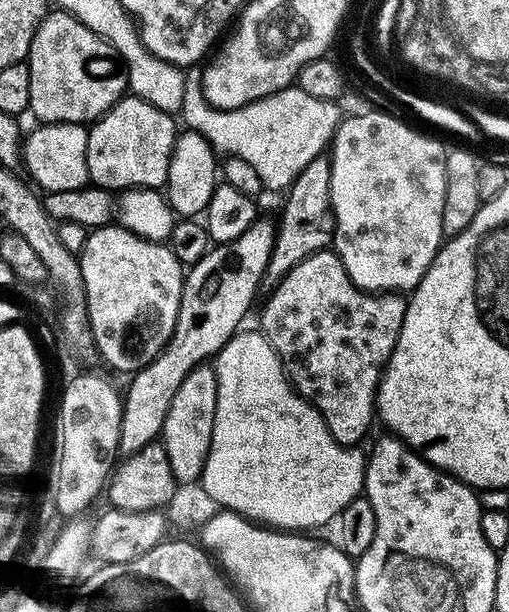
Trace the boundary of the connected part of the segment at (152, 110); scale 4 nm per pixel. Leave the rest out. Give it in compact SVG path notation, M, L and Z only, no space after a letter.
M124 95L103 117L89 126L87 167L89 180L100 189L161 190L166 184L169 159L176 136L175 118L169 113L144 103L144 99Z

